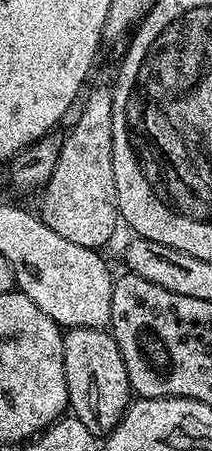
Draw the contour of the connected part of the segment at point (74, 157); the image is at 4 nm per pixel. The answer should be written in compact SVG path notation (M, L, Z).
M110 83L93 84L82 97L83 109L75 125L62 137L57 166L41 188L43 201L37 214L53 234L61 234L77 246L103 250L121 228L121 217L113 182L113 88Z

